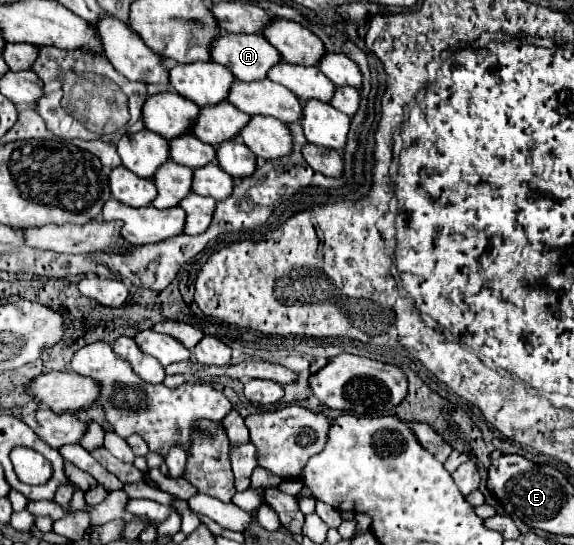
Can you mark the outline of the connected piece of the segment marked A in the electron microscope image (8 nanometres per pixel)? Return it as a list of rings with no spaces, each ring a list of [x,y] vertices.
[[[218,34],[210,42],[210,56],[214,62],[226,66],[234,78],[252,82],[264,80],[270,66],[278,64],[278,50],[262,38],[262,34]]]

